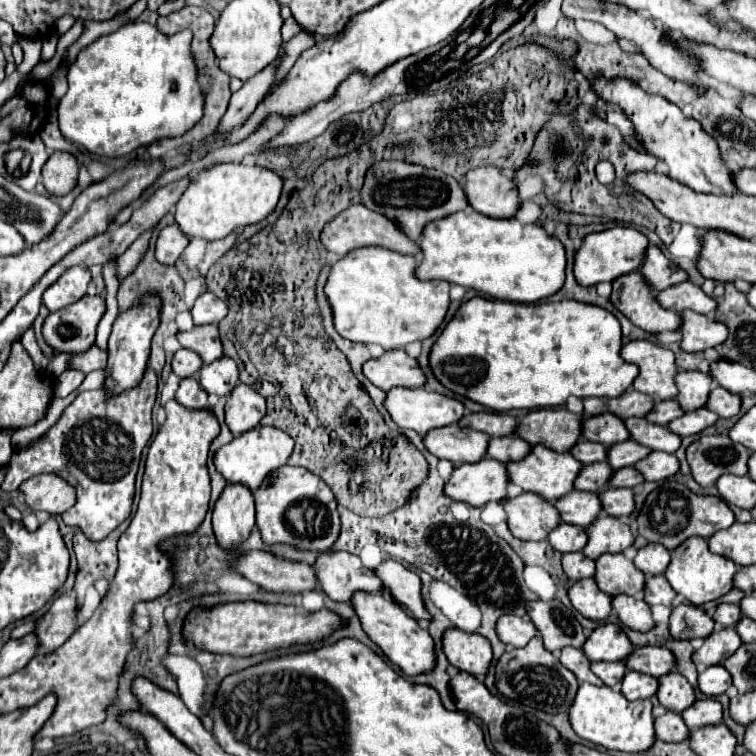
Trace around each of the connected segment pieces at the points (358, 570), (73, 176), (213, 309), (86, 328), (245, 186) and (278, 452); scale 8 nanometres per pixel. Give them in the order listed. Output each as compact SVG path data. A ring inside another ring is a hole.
M327 551L321 553L315 571L319 575L321 589L339 603L349 603L355 591L381 593L383 581L375 575L373 569L367 569L357 555L345 551Z
M55 151L43 171L43 185L51 195L67 195L77 185L79 163L67 151Z
M207 291L195 301L191 313L193 313L195 325L209 325L209 323L219 323L221 319L225 319L229 309L223 299L219 299L211 291Z
M85 295L77 303L49 313L43 323L43 337L55 351L83 353L95 343L95 329L103 313L103 297Z
M221 163L201 171L197 179L193 179L177 203L175 221L189 237L203 237L207 241L225 239L237 227L265 221L275 211L281 189L283 177L271 169L259 165Z
M257 425L255 431L249 431L237 439L233 439L231 443L223 445L215 453L215 469L225 477L227 483L245 485L247 489L251 489L255 493L263 483L267 483L267 477L275 469L287 465L287 459L291 457L293 447L295 447L295 441L289 435L285 435L283 431L279 431L275 427Z

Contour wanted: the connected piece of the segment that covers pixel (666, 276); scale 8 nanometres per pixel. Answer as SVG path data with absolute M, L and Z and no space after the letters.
M657 245L649 247L647 259L641 267L641 273L647 279L647 283L651 285L655 295L663 289L669 289L669 287L689 279L689 275L683 269L679 269L673 261L669 261Z

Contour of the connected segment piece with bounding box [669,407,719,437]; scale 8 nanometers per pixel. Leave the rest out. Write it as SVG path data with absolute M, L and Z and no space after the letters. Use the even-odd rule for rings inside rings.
M703 407L701 411L691 411L691 413L685 413L681 419L675 419L673 423L669 423L669 429L681 437L687 437L687 435L701 433L703 429L715 425L717 421L719 421L719 415Z

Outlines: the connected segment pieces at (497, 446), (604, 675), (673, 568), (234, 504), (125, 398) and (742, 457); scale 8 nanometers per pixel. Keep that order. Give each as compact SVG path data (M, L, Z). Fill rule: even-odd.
M517 435L511 437L493 437L489 441L487 455L501 461L501 463L511 463L511 461L521 461L525 455L531 453L531 445L519 439Z
M617 661L617 663L591 663L591 667L593 667L593 673L609 687L621 683L623 677L625 677L625 671L627 671L623 661Z
M693 537L693 539L687 539L685 543L681 543L681 547L671 551L671 563L665 571L665 577L671 583L671 587L677 593L685 595L693 605L703 605L707 601L715 601L723 595L727 595L733 589L733 577L737 571L739 571L737 563L709 551L707 539Z
M225 487L213 509L213 531L217 545L231 549L247 541L255 527L253 495L245 487Z
M149 367L145 369L145 375L137 387L123 391L119 395L109 395L103 387L95 391L81 391L75 397L75 401L63 411L59 421L45 435L41 435L39 439L31 441L25 447L13 449L1 489L15 491L25 479L33 475L55 473L77 489L75 505L62 514L65 525L77 527L91 541L105 539L131 515L131 505L135 497L135 475L139 469L141 451L151 439L151 409L155 405L155 397L157 397L157 375Z
M703 435L687 449L687 461L691 465L693 479L701 487L711 487L725 473L747 475L747 461L751 451L739 443L733 443L727 435Z

